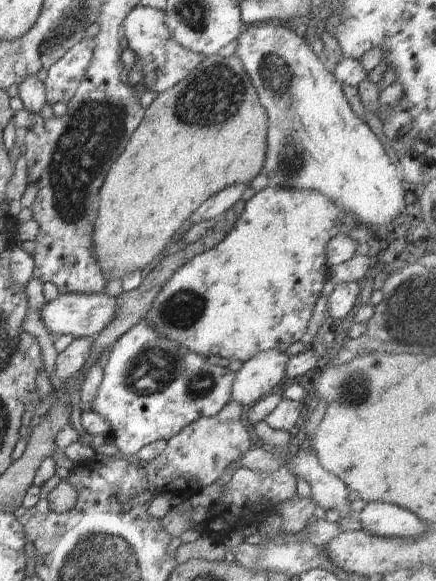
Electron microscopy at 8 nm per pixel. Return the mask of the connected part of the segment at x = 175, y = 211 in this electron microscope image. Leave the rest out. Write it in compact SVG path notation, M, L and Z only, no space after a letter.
M220 55L205 58L187 78L157 96L157 99L151 106L145 109L145 116L137 130L133 132L133 136L131 136L127 147L123 150L121 156L115 160L113 166L111 166L111 170L109 170L107 177L104 179L103 186L101 186L98 195L99 207L92 241L93 256L95 256L99 268L101 272L103 272L103 276L105 276L106 286L104 293L107 294L107 296L111 296L111 298L120 296L119 284L121 284L123 276L127 276L127 274L131 274L131 272L135 272L135 270L145 273L152 267L165 254L165 250L167 250L170 244L172 244L172 238L175 236L175 233L203 202L206 202L211 196L214 196L227 186L245 184L245 182L250 184L257 175L264 171L267 151L267 132L267 114L265 114L263 106L259 104L259 98L257 98L257 92L253 90L253 84L251 84L251 80L249 80L249 74L245 72L241 60L234 55L229 58L223 58L223 56Z

